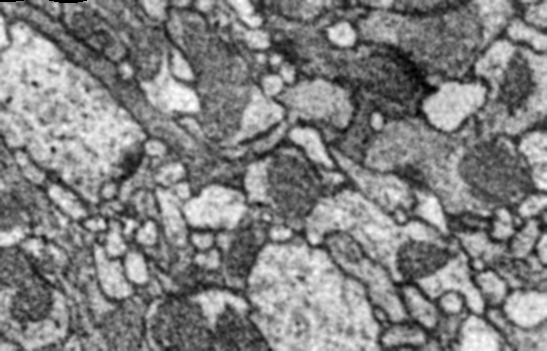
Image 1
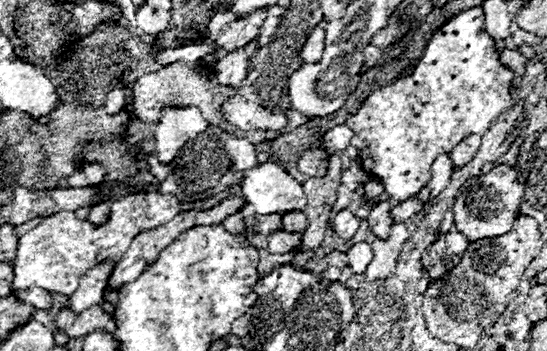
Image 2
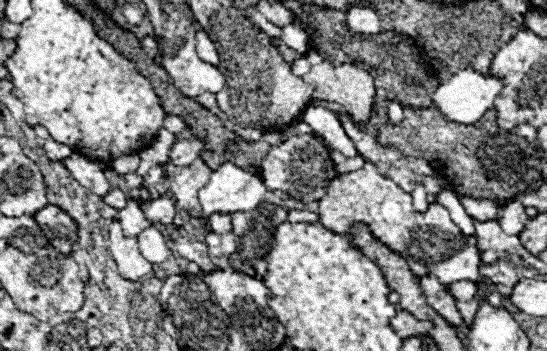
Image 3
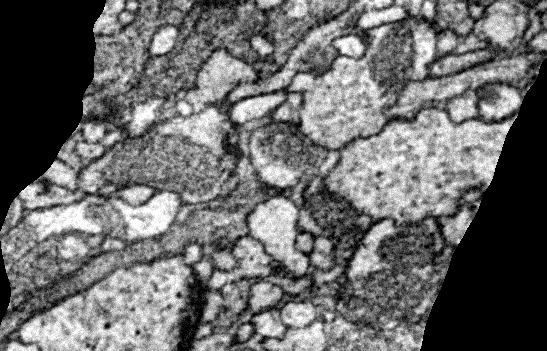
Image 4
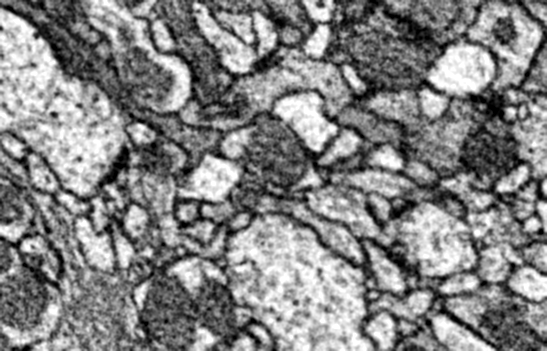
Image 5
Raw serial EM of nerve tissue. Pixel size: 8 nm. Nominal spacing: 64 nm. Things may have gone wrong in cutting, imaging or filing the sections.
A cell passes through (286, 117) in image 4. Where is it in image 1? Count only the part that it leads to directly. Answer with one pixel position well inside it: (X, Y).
(330, 180)

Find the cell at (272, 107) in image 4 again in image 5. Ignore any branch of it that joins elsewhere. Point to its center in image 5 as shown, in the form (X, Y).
(304, 113)

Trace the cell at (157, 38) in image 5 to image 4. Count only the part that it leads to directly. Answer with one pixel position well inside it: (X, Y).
(136, 195)

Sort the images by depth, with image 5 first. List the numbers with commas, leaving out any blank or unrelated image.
5, 2, 1, 3, 4

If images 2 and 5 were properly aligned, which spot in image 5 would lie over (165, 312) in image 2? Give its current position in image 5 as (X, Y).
(318, 303)

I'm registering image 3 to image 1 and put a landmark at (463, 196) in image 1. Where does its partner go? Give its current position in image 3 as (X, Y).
(481, 183)

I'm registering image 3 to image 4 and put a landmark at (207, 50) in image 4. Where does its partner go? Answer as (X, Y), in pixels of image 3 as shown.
(367, 68)

